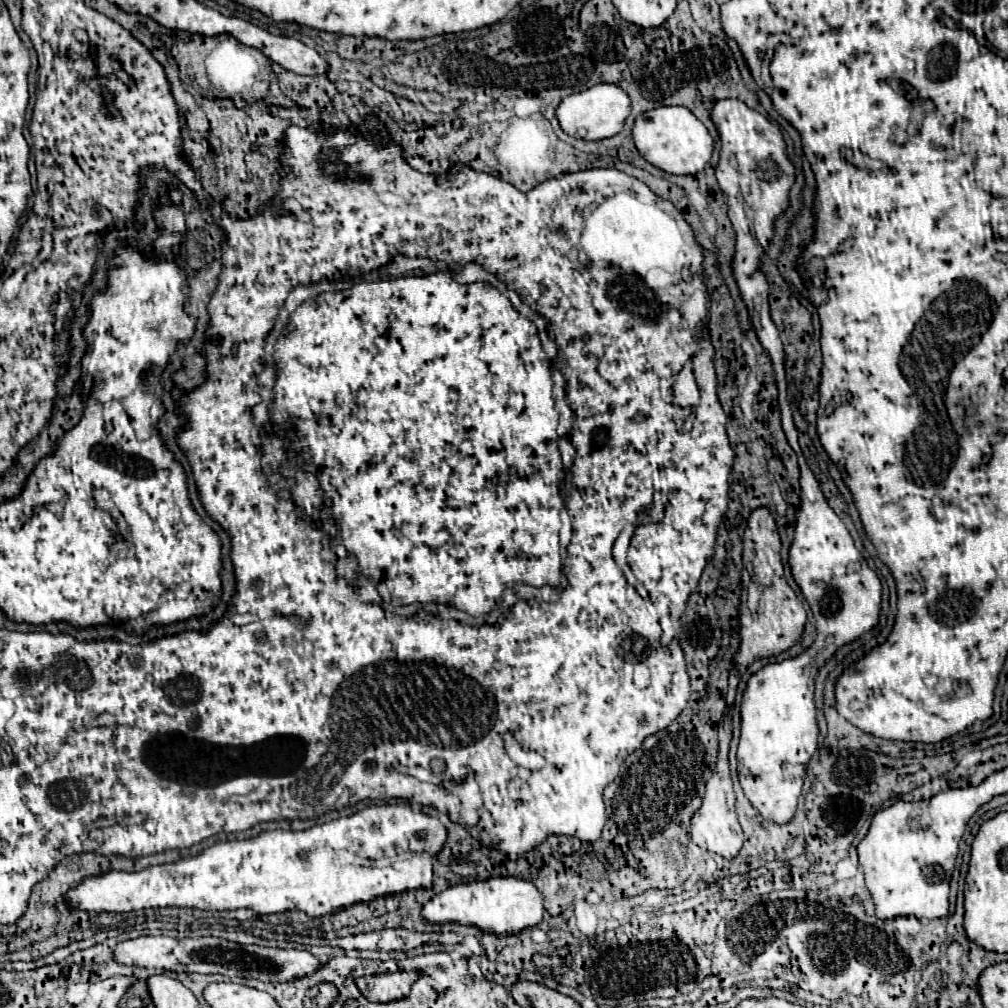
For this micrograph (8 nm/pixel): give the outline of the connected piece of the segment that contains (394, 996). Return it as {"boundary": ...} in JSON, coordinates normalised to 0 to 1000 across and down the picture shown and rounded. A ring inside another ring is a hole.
{"boundary":[[[388,965],[388,967],[368,967],[356,969],[354,979],[362,991],[370,995],[386,995],[396,993],[406,987],[408,975],[412,973],[412,965]]]}

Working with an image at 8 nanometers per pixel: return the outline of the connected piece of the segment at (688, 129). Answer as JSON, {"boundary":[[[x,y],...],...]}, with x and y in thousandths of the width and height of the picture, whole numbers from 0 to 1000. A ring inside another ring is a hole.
{"boundary":[[[652,106],[630,118],[630,144],[640,160],[668,174],[689,174],[703,162],[709,140],[701,126],[682,106]]]}

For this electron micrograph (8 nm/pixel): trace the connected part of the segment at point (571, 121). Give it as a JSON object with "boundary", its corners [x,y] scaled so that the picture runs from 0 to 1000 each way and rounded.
{"boundary":[[[594,82],[586,88],[561,96],[553,108],[553,118],[563,134],[580,140],[594,140],[610,136],[618,128],[624,112],[626,112],[624,94],[620,94],[620,90],[616,90],[616,86],[608,82]]]}

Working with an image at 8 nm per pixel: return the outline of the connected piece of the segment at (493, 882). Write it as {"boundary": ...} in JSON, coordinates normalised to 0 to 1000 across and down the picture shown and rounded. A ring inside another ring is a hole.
{"boundary":[[[489,870],[483,874],[471,874],[463,878],[451,878],[432,888],[420,898],[418,912],[424,916],[457,916],[469,918],[479,926],[511,928],[519,922],[531,920],[539,912],[539,890],[533,880],[523,872]]]}

